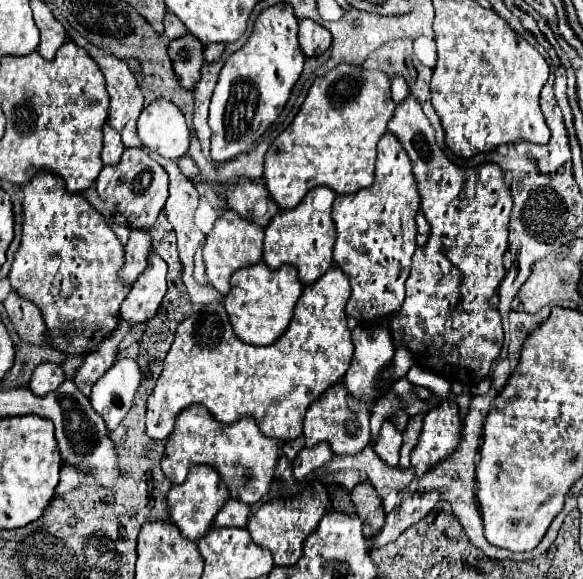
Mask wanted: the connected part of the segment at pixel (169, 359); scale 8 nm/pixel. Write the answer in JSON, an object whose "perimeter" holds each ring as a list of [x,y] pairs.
{"perimeter":[[[333,266],[321,280],[303,288],[303,294],[297,302],[295,316],[289,324],[289,330],[271,346],[249,346],[241,342],[229,322],[229,316],[221,302],[205,306],[203,312],[183,320],[175,332],[175,340],[171,350],[165,356],[163,372],[149,394],[147,400],[147,436],[153,440],[167,440],[173,432],[173,424],[177,414],[191,406],[203,404],[215,420],[223,424],[233,424],[243,416],[251,416],[257,422],[257,428],[263,436],[277,440],[295,440],[303,432],[303,418],[313,400],[325,392],[325,388],[337,384],[341,376],[345,376],[349,362],[353,358],[353,344],[349,338],[345,304],[351,296],[351,286],[347,274]]]}

